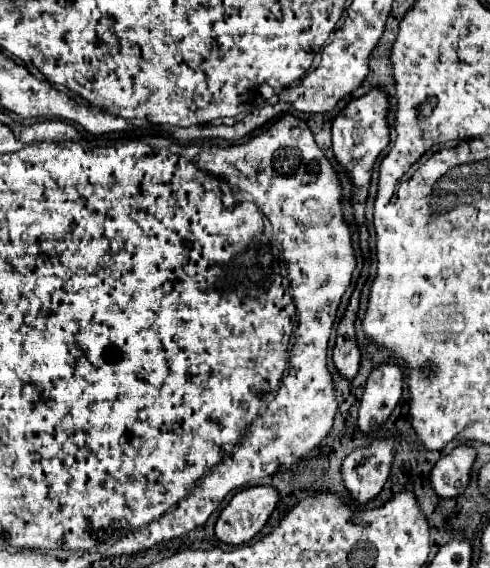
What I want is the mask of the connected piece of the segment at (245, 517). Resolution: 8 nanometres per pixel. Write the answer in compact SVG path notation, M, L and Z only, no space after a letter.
M250 486L234 494L216 522L216 536L226 544L244 544L252 540L268 522L278 502L278 490L272 486Z

